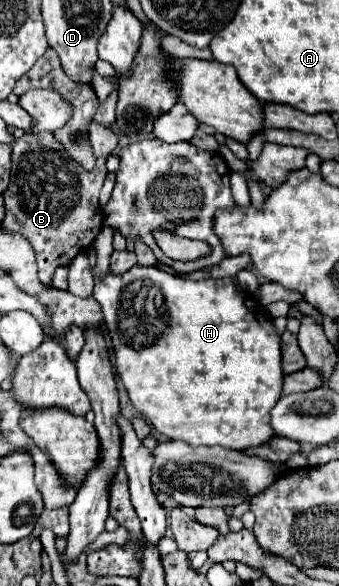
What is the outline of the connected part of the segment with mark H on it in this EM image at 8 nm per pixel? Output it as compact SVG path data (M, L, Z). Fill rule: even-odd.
M134 265L122 275L108 273L94 285L94 297L102 307L108 335L114 343L116 371L128 391L134 409L166 439L184 441L190 447L220 445L244 451L270 441L268 413L280 399L280 335L260 309L246 307L236 283L226 279L188 281L158 267Z

